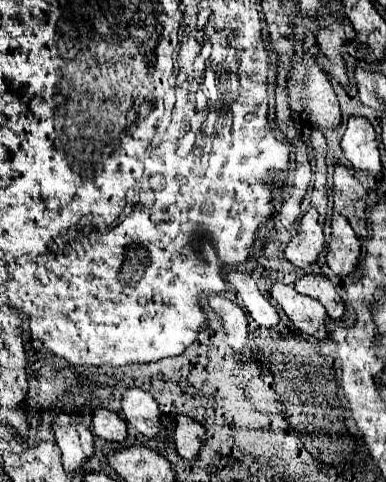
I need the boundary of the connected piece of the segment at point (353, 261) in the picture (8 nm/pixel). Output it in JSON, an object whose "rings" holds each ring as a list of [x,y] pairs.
{"rings":[[[333,213],[327,265],[339,277],[353,275],[359,265],[359,253],[361,253],[361,243],[355,237],[349,221],[343,215]]]}

